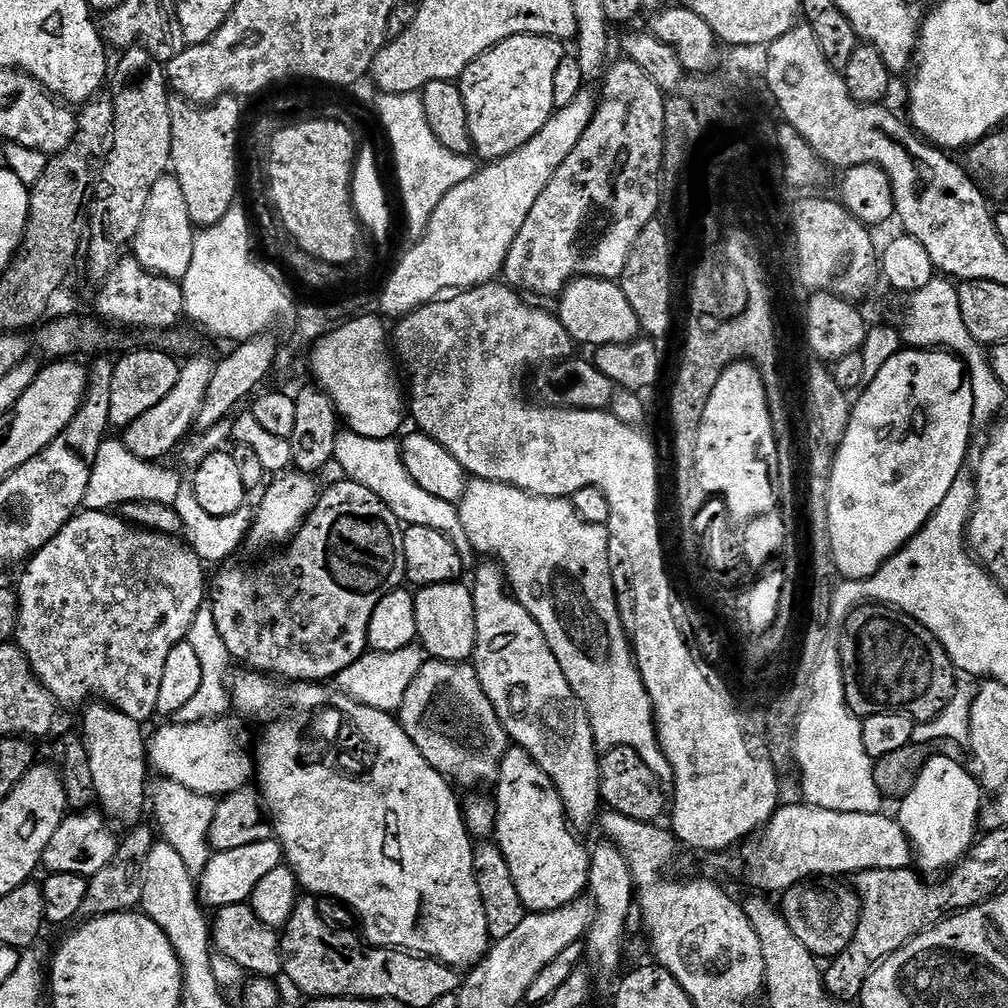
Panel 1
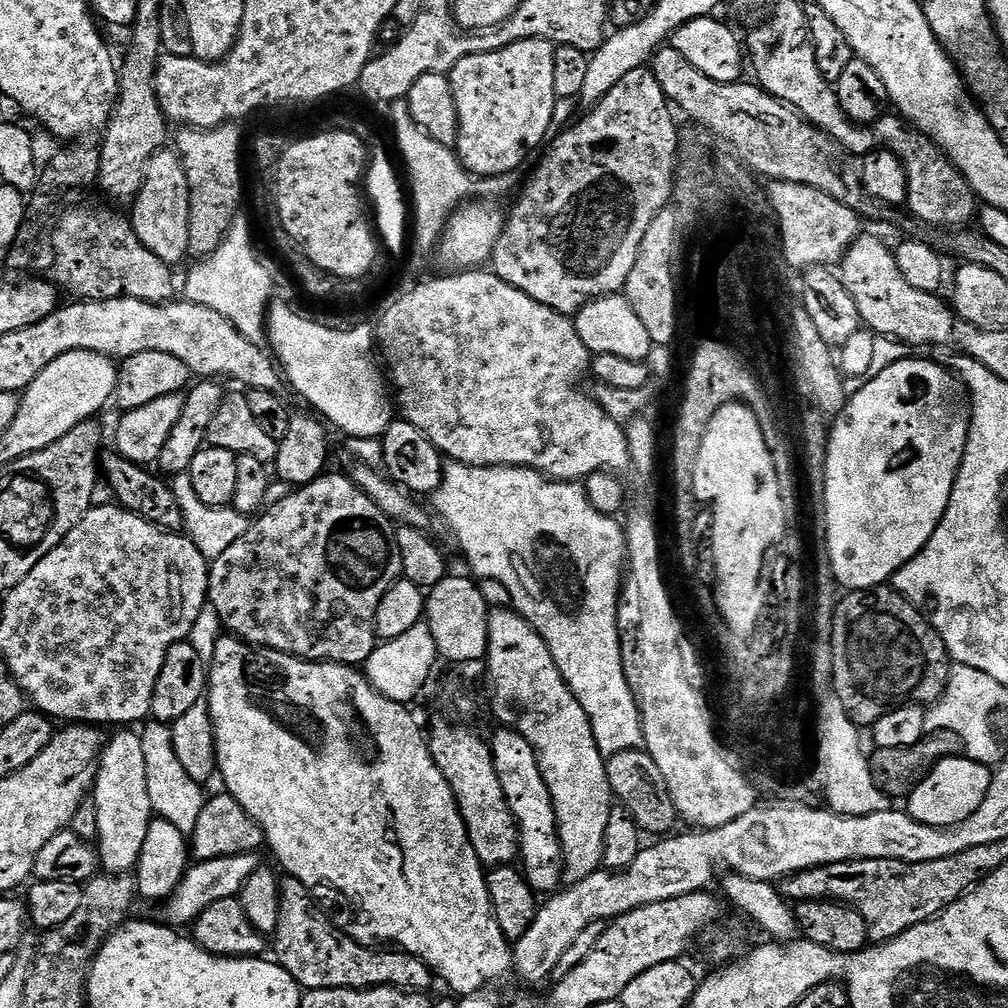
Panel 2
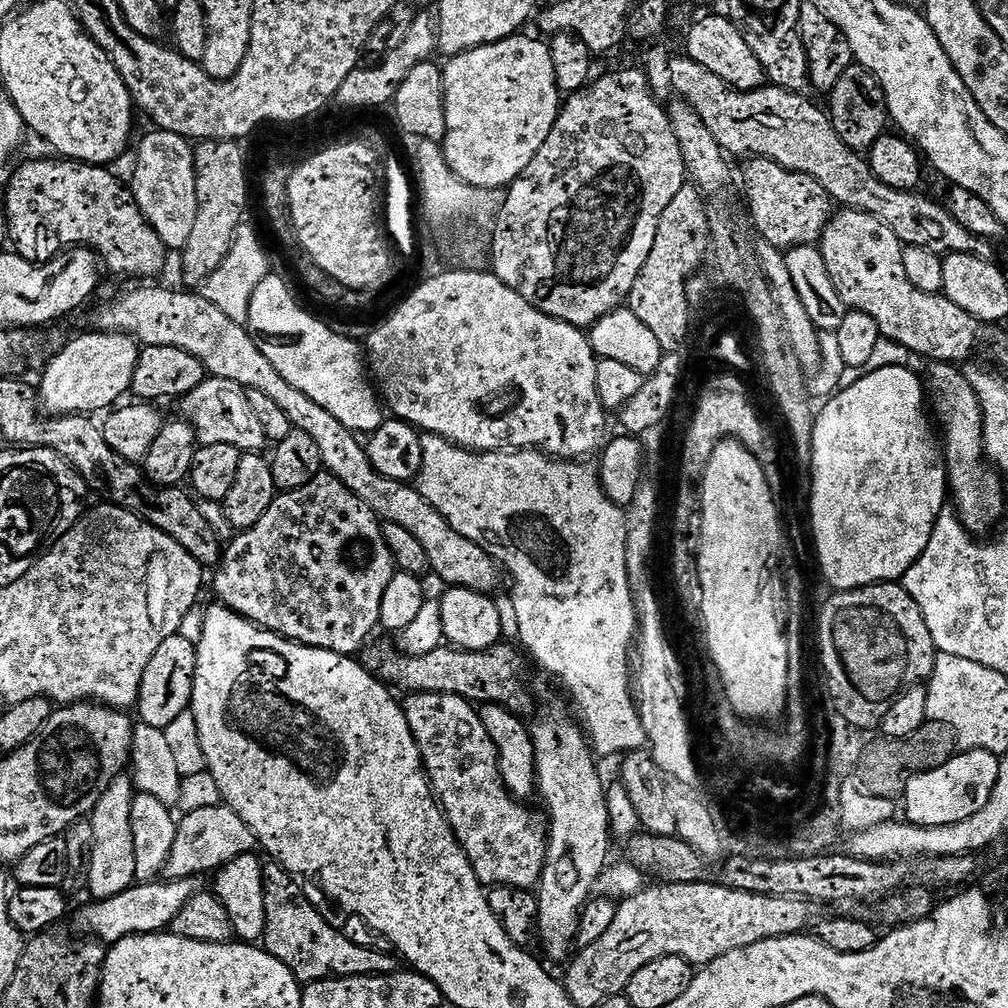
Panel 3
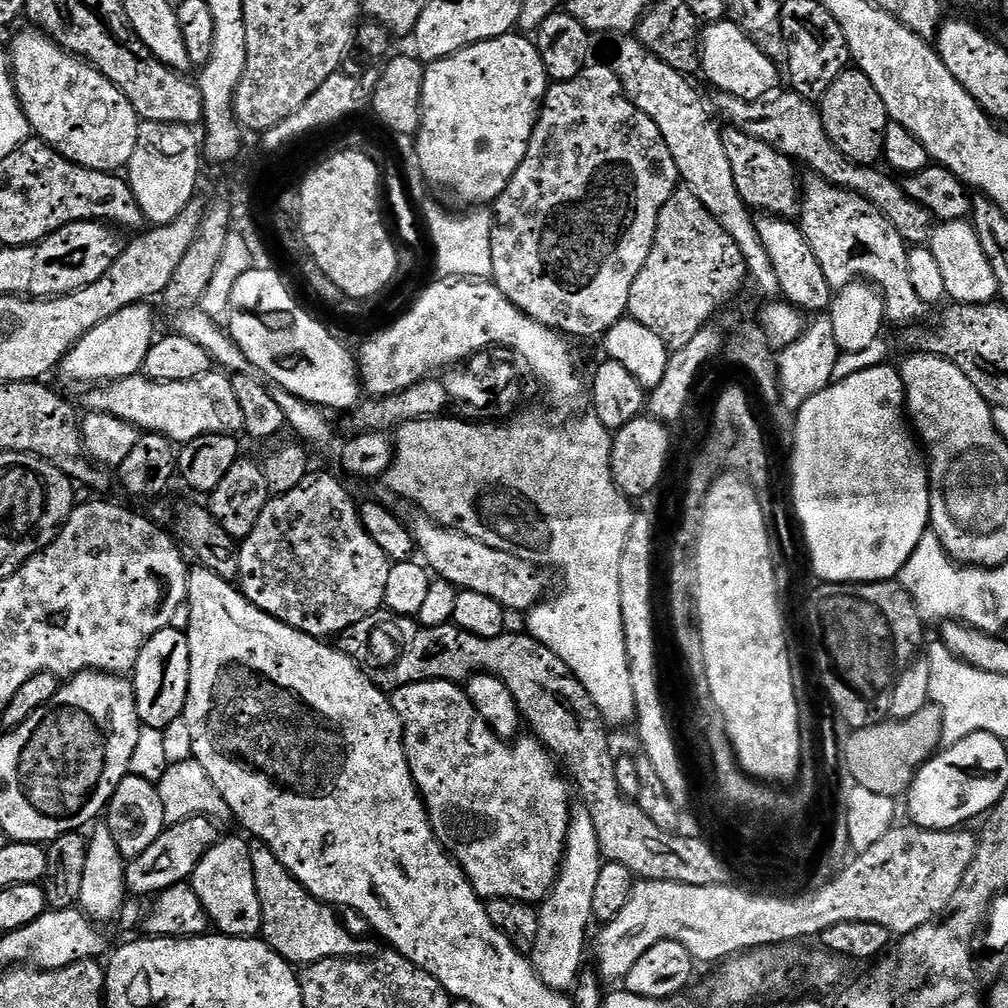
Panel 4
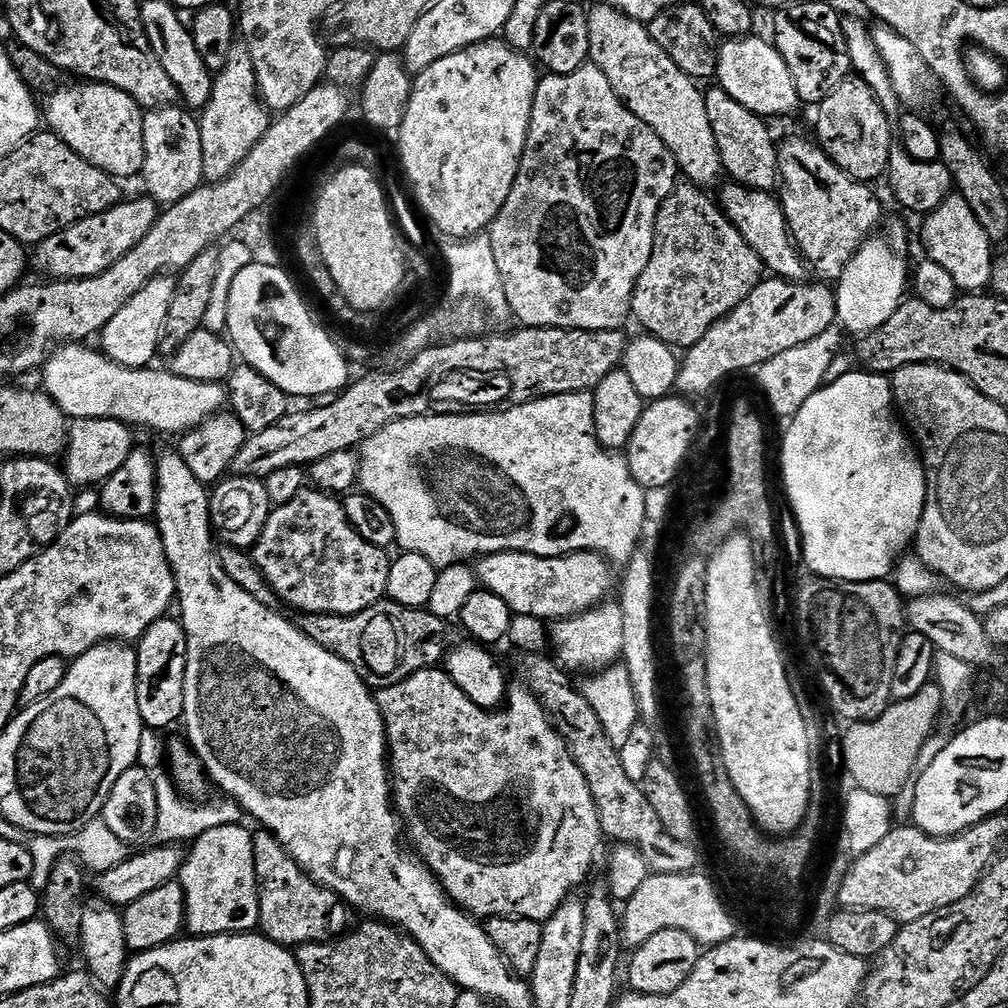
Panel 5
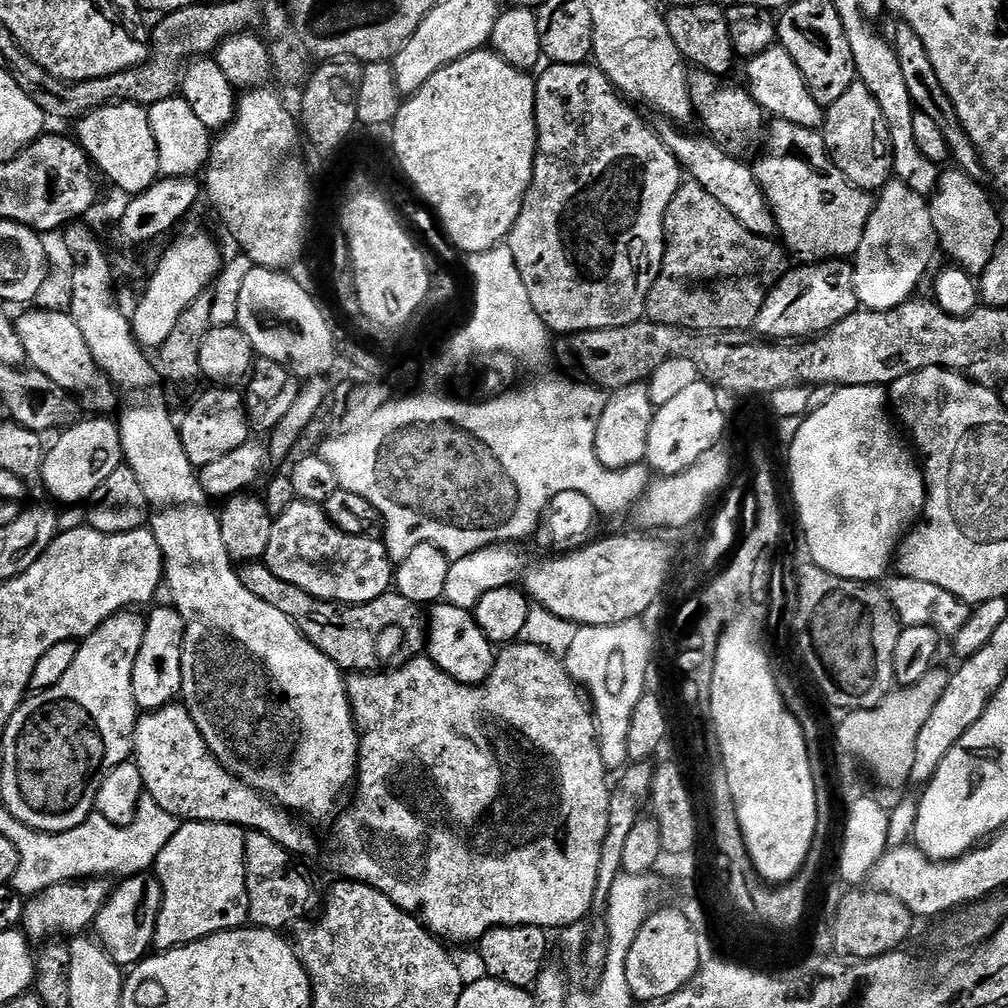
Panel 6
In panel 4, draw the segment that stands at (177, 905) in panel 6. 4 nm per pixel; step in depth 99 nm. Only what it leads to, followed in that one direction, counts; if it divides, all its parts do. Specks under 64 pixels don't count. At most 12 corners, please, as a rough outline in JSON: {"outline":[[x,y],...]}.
{"outline":[[219,839],[190,879],[215,929],[262,924],[251,843]]}

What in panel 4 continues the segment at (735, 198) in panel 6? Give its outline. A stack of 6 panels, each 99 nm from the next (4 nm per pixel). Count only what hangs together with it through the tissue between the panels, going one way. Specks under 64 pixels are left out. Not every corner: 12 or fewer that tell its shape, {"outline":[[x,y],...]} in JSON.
{"outline":[[761,213],[781,295],[812,314],[834,290],[799,225]]}

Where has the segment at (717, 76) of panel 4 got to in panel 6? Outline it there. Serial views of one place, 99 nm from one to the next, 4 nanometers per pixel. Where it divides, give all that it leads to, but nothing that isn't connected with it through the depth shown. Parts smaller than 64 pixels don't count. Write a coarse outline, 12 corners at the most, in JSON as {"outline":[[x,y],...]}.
{"outline":[[767,48],[746,91],[769,117],[819,129],[825,109],[794,58]]}

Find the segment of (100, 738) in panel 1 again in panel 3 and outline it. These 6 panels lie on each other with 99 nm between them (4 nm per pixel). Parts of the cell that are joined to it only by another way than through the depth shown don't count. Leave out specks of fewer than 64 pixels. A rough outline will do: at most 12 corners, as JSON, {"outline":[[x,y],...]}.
{"outline":[[131,775],[116,776],[90,813],[96,900],[137,883]]}

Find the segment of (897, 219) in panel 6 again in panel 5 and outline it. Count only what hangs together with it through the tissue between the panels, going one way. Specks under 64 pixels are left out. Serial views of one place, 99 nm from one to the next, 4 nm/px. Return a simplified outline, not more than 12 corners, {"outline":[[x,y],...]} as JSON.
{"outline":[[892,224],[835,285],[836,319],[867,336],[905,299],[908,232]]}

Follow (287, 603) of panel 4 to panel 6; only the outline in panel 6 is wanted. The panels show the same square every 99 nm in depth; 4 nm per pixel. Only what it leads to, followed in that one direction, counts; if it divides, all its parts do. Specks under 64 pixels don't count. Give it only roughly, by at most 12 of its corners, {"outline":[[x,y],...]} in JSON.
{"outline":[[297,498],[262,559],[282,582],[335,604],[394,584],[379,539],[346,534]]}

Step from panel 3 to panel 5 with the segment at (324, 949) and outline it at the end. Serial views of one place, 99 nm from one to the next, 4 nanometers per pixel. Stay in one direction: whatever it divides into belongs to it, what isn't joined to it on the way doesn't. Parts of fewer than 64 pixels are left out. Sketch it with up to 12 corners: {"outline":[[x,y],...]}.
{"outline":[[270,832],[253,835],[258,928],[286,949],[331,941],[349,905]]}

